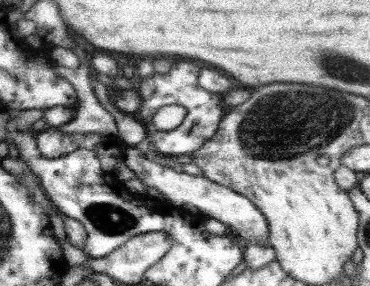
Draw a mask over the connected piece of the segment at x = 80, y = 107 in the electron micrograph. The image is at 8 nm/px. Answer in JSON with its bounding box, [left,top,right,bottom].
[49,57,116,135]

